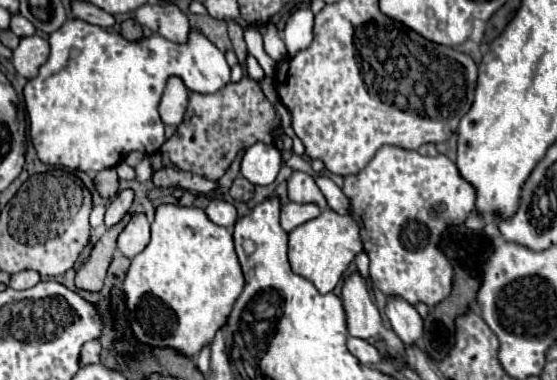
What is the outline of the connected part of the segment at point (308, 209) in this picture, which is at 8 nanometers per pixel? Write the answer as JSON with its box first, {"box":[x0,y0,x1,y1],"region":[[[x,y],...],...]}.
{"box":[281,202,321,232],"region":[[[287,202],[281,208],[281,226],[285,232],[295,230],[297,226],[313,220],[315,216],[319,216],[321,210],[315,204],[297,204],[297,202]]]}

